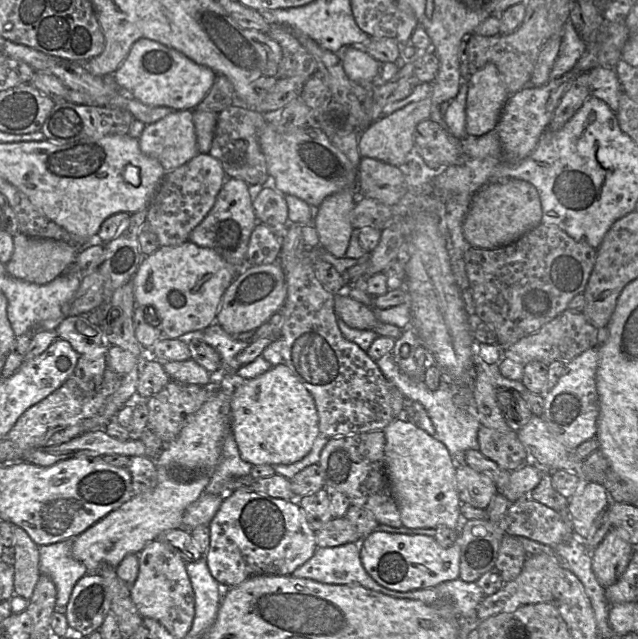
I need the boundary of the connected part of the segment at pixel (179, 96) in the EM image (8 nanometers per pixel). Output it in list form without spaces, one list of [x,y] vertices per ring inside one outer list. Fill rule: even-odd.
[[[140,38],[132,45],[126,59],[114,72],[114,78],[120,89],[128,91],[132,98],[144,105],[180,111],[197,107],[210,91],[216,74],[175,49]]]

